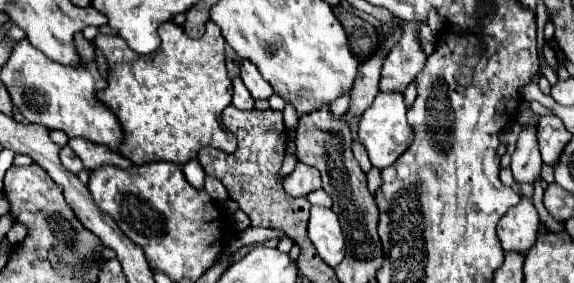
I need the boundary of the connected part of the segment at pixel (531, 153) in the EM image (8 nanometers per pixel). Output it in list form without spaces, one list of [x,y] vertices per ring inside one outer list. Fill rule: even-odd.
[[[534,125],[522,127],[516,141],[516,151],[512,155],[514,179],[522,183],[534,183],[540,177],[540,167],[542,167],[542,159],[538,149],[536,127]]]

